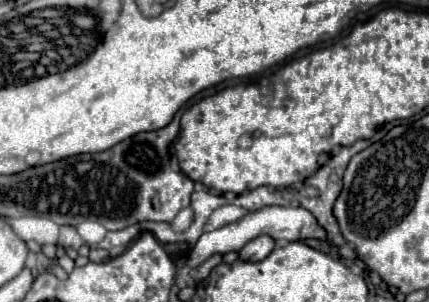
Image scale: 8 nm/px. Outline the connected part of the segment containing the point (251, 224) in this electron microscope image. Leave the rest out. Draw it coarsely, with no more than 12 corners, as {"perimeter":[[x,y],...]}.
{"perimeter":[[266,206],[206,232],[188,264],[240,250],[260,234],[328,240],[300,206]]}

